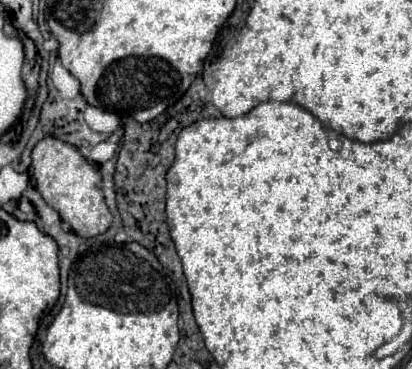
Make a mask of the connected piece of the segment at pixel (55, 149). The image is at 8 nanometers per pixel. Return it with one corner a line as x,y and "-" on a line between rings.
44,137
32,151
32,175
36,177
44,201
60,213
62,221
68,223
76,235
90,239
108,231
112,225
112,213
104,201
102,175
76,147
56,137

